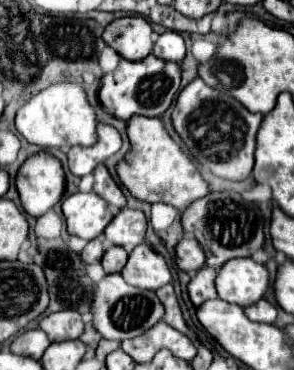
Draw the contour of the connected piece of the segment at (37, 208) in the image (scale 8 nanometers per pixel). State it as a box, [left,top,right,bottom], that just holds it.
[16,152,64,216]

